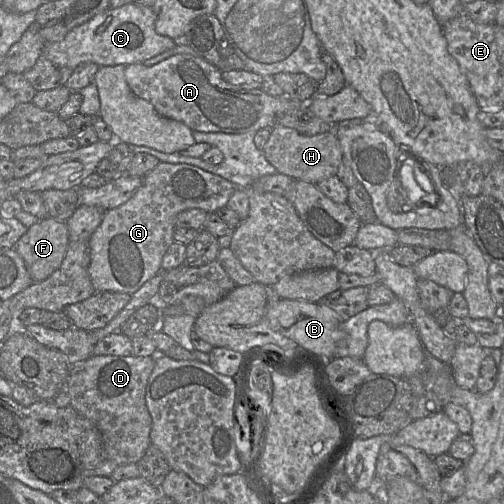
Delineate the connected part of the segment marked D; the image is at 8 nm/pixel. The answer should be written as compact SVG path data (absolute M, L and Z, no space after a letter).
M115 355L91 356L90 358L84 361L80 361L71 365L70 373L67 378L66 387L64 390L68 393L70 397L70 406L80 415L90 420L101 433L105 460L114 461L118 465L138 463L140 459L143 457L146 450L151 445L150 432L151 432L151 427L152 427L152 419L147 409L145 393L146 393L146 386L148 383L149 377L154 369L154 365L155 365L154 357L150 357L150 356L140 357L140 356L134 356L134 355L131 355L131 356L115 356Z

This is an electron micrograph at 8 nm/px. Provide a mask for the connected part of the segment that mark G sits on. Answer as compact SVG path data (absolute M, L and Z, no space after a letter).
M186 163L159 164L143 176L142 185L124 204L104 211L102 221L88 239L90 264L88 273L95 291L113 291L132 295L147 280L161 271L161 262L174 242L176 216L188 209L199 208L213 213L227 205L237 187L227 179Z

